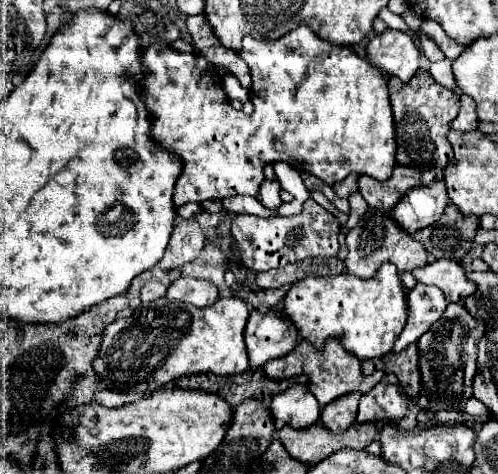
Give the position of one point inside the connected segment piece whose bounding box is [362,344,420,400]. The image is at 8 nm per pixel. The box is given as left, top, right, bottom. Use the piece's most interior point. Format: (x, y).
(404, 365)

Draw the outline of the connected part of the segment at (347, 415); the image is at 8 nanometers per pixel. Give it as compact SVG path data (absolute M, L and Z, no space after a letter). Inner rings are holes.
M356 392L354 396L342 396L342 400L328 404L320 414L320 422L324 424L324 428L328 428L334 434L340 434L346 428L350 428L356 420L358 400L360 400L360 396Z

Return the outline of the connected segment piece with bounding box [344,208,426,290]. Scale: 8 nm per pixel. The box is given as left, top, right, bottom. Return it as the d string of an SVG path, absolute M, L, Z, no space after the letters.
M370 208L366 216L358 222L358 226L346 234L346 246L348 246L348 256L344 264L348 274L364 280L372 278L382 262L392 262L398 268L402 286L406 290L412 290L416 284L412 270L418 266L426 266L426 250L422 248L422 244L418 244L418 240L414 240L408 232L404 232L388 214L378 212L374 208Z

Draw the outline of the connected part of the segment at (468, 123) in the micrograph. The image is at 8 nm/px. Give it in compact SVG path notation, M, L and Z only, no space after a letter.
M462 94L459 96L460 114L456 116L456 120L452 120L452 128L454 130L476 130L478 118L476 118L476 108L474 108L474 100L470 100L470 96Z

